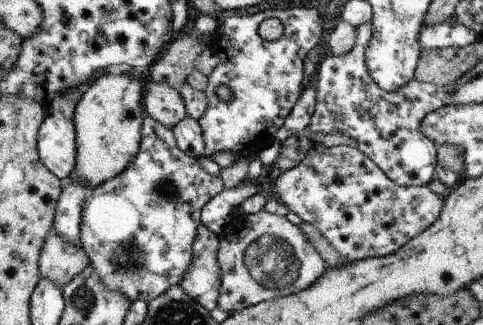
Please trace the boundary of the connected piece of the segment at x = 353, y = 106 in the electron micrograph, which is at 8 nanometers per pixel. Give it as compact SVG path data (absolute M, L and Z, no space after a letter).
M372 22L357 25L353 49L337 57L328 54L321 63L315 74L315 106L306 133L344 133L354 139L357 149L399 186L428 185L435 179L438 146L427 135L423 135L421 125L429 113L451 104L455 85L435 86L413 80L395 91L383 91L366 66L366 48L373 34Z

